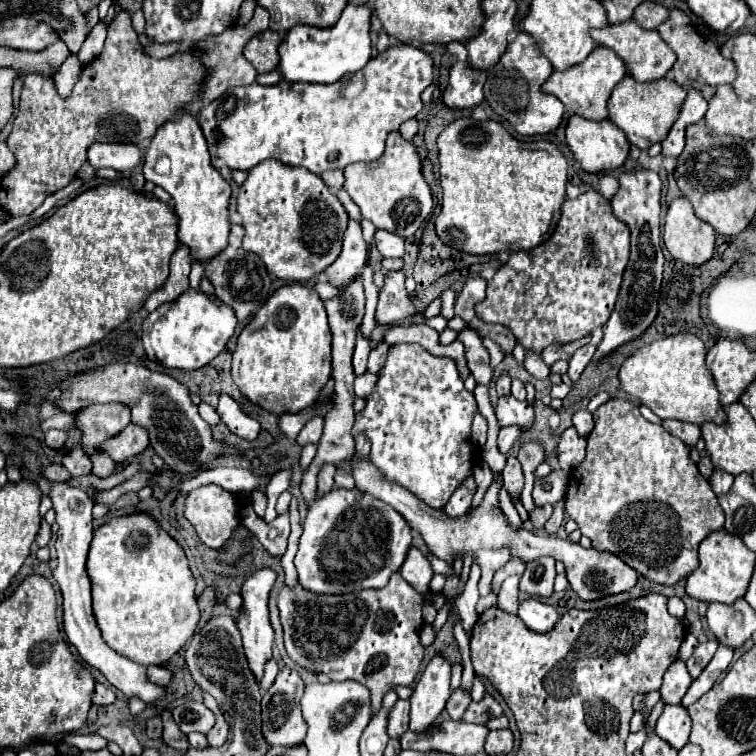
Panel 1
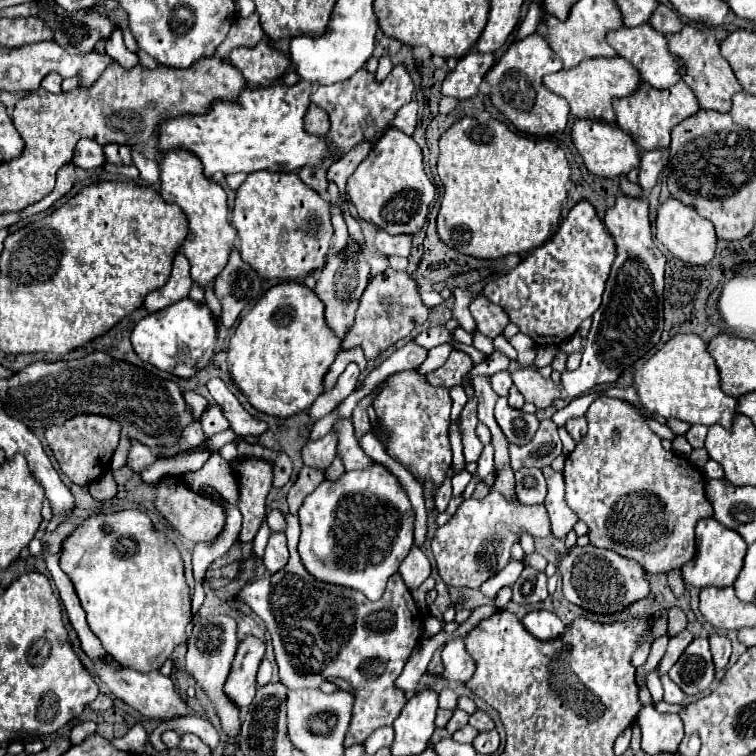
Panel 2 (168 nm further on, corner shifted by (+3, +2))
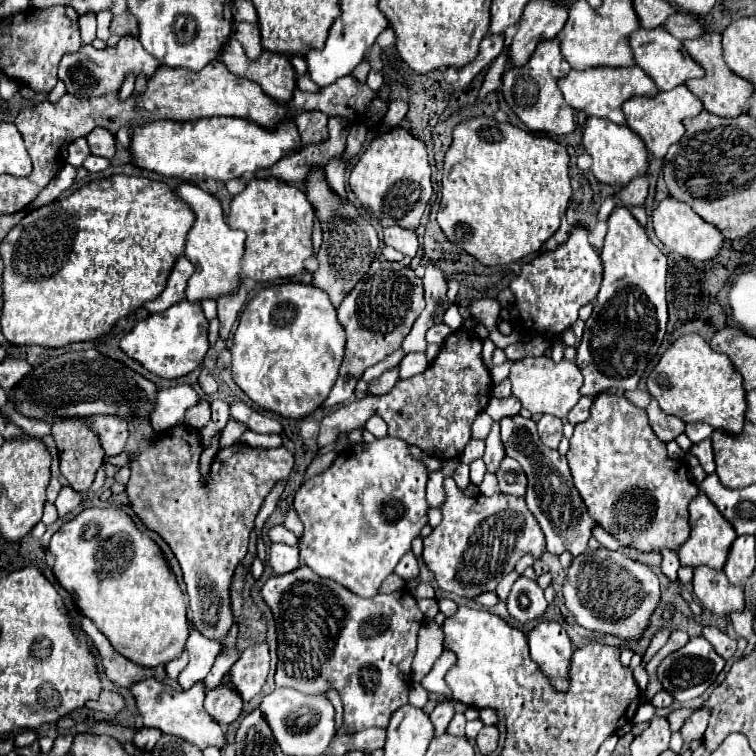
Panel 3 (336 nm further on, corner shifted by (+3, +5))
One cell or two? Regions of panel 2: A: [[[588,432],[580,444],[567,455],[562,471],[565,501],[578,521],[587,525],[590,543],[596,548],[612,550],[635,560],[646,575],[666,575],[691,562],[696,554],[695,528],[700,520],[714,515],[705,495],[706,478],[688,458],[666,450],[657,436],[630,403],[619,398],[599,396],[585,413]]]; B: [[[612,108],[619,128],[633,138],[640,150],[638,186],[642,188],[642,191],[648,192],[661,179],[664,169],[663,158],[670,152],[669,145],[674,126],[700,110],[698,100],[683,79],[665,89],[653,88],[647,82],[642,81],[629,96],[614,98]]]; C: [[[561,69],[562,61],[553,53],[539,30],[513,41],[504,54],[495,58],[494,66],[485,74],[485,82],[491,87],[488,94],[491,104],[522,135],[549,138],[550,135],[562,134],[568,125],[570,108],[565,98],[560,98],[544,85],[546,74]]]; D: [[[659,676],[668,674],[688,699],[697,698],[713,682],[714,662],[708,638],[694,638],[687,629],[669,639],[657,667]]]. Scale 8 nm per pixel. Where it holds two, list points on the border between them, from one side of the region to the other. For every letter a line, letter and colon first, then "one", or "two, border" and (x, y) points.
A: one
B: two, border (668, 146), (646, 149), (640, 153)
C: one
D: two, border (694, 638), (668, 670), (668, 673)

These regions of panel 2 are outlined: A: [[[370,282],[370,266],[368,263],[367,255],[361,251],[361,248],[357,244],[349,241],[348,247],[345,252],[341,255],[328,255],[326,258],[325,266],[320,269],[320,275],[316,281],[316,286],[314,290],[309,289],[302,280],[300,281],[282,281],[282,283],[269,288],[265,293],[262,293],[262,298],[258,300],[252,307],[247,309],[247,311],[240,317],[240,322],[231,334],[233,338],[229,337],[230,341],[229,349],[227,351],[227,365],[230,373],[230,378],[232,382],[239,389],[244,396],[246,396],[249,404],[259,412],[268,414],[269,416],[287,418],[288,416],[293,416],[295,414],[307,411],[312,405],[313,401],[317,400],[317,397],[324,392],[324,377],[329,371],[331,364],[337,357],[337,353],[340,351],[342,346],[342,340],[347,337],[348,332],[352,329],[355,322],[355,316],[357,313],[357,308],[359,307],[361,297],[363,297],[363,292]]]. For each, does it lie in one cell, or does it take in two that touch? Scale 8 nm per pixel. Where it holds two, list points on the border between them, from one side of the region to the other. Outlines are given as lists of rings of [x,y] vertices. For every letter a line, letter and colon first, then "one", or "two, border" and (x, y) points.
A: two, border (314, 290), (314, 293), (323, 305), (326, 325), (341, 341)

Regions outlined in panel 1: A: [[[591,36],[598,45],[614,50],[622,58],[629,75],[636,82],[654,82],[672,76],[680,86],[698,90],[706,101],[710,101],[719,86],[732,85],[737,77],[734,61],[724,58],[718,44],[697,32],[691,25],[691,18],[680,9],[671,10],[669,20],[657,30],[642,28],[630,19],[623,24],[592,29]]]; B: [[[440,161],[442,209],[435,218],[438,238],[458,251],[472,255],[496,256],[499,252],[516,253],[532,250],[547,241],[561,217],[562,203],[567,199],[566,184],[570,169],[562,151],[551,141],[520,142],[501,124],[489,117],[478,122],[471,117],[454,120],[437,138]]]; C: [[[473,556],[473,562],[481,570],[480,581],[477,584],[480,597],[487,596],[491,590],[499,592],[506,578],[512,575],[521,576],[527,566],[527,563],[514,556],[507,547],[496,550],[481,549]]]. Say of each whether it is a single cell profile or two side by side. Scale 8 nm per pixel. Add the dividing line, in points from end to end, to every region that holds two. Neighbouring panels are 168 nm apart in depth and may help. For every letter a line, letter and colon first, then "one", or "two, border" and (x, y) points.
A: two, border (657, 30), (661, 39), (676, 57), (670, 69), (670, 75)
B: one
C: two, border (512, 554), (508, 561), (494, 573), (491, 589)

